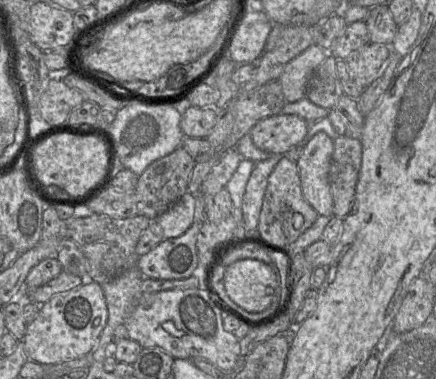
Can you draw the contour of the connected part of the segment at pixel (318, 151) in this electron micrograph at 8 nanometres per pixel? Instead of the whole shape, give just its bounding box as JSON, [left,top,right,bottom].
[297,132,334,217]

